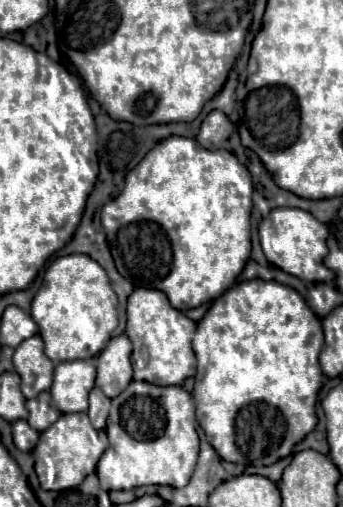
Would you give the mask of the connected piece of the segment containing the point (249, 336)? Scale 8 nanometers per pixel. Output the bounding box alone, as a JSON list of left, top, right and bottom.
[192,279,324,467]

